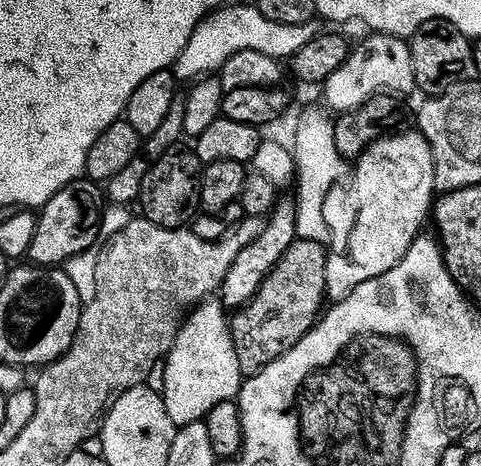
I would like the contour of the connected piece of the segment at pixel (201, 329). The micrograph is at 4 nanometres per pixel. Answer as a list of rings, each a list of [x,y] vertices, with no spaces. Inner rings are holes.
[[[213,300],[198,302],[186,314],[173,346],[163,359],[165,379],[160,389],[163,391],[167,416],[171,416],[176,427],[202,421],[205,414],[215,408],[215,404],[236,399],[243,381],[239,356],[229,331],[230,319],[227,314],[225,318],[226,307],[220,301],[209,301]]]

